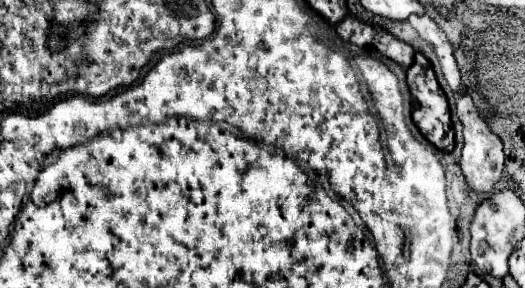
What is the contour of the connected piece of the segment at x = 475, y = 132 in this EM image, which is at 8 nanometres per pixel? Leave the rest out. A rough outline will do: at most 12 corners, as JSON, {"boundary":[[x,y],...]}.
{"boundary":[[470,96],[456,100],[464,126],[462,172],[490,194],[504,170],[502,142]]}

